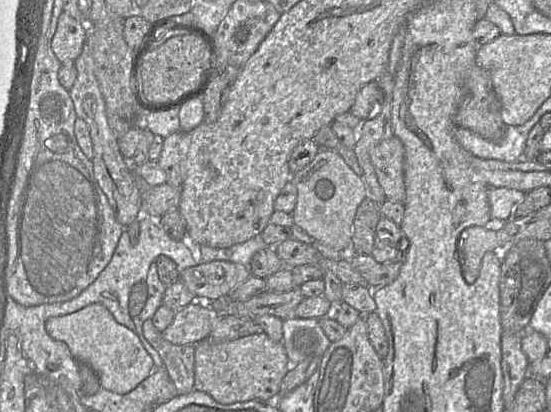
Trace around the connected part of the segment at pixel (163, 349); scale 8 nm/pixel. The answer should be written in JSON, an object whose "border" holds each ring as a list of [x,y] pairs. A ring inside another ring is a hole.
{"border":[[[152,319],[143,324],[143,334],[152,347],[159,353],[179,395],[194,389],[195,348],[193,345],[174,345],[166,341],[154,327]]]}

